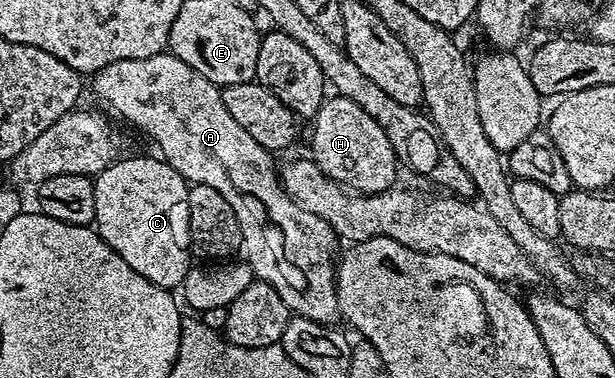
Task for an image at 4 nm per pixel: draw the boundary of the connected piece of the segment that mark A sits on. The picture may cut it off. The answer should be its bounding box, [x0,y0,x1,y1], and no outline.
[91,52,341,326]

